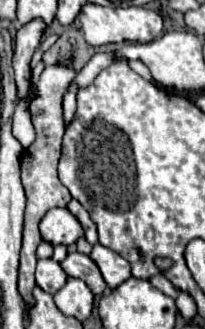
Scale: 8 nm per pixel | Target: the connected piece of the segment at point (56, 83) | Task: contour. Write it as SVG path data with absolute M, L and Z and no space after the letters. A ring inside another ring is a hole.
M53 64L41 72L41 78L37 82L37 102L33 102L33 110L41 110L41 114L37 114L37 118L33 120L35 130L37 130L37 140L25 150L25 154L21 158L21 180L23 180L25 196L27 196L27 208L25 208L23 248L21 248L21 264L19 264L19 292L25 300L25 304L31 304L29 290L33 290L33 286L35 286L35 264L37 264L35 250L41 242L39 222L49 208L67 206L71 200L69 190L57 178L57 162L61 156L61 138L65 134L61 102L63 102L63 96L75 76L77 76L77 72L73 68L69 68L65 64Z

